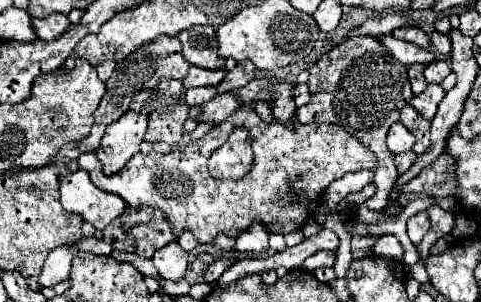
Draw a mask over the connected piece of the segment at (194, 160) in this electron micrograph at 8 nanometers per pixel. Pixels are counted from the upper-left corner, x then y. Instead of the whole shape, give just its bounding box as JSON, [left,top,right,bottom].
[78,104,376,244]

